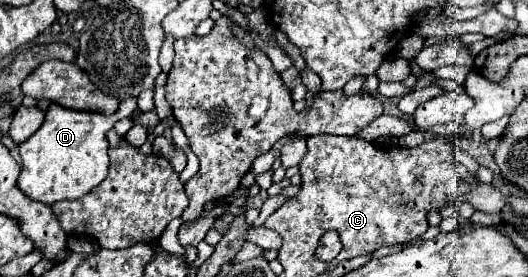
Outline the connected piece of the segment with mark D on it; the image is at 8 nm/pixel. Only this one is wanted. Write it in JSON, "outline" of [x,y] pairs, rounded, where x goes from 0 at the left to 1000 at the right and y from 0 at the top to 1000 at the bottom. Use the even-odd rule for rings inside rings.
{"outline":[[[241,354],[229,368],[229,397],[210,419],[176,412],[176,404],[146,404],[119,390],[112,375],[97,375],[78,462],[36,520],[40,563],[40,628],[32,643],[36,686],[59,722],[81,729],[89,744],[116,722],[146,722],[188,671],[206,621],[206,563],[203,563],[203,469],[218,455],[225,426],[248,419],[259,390],[259,354]]]}

